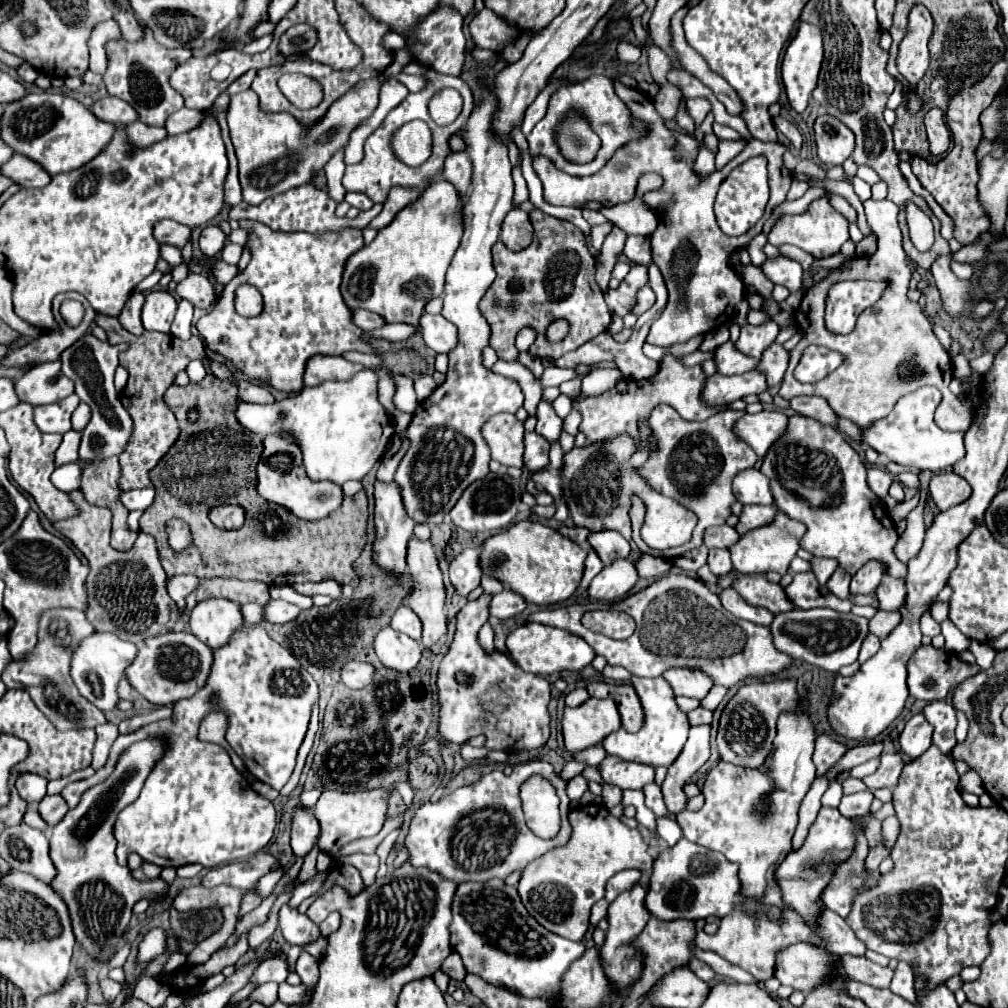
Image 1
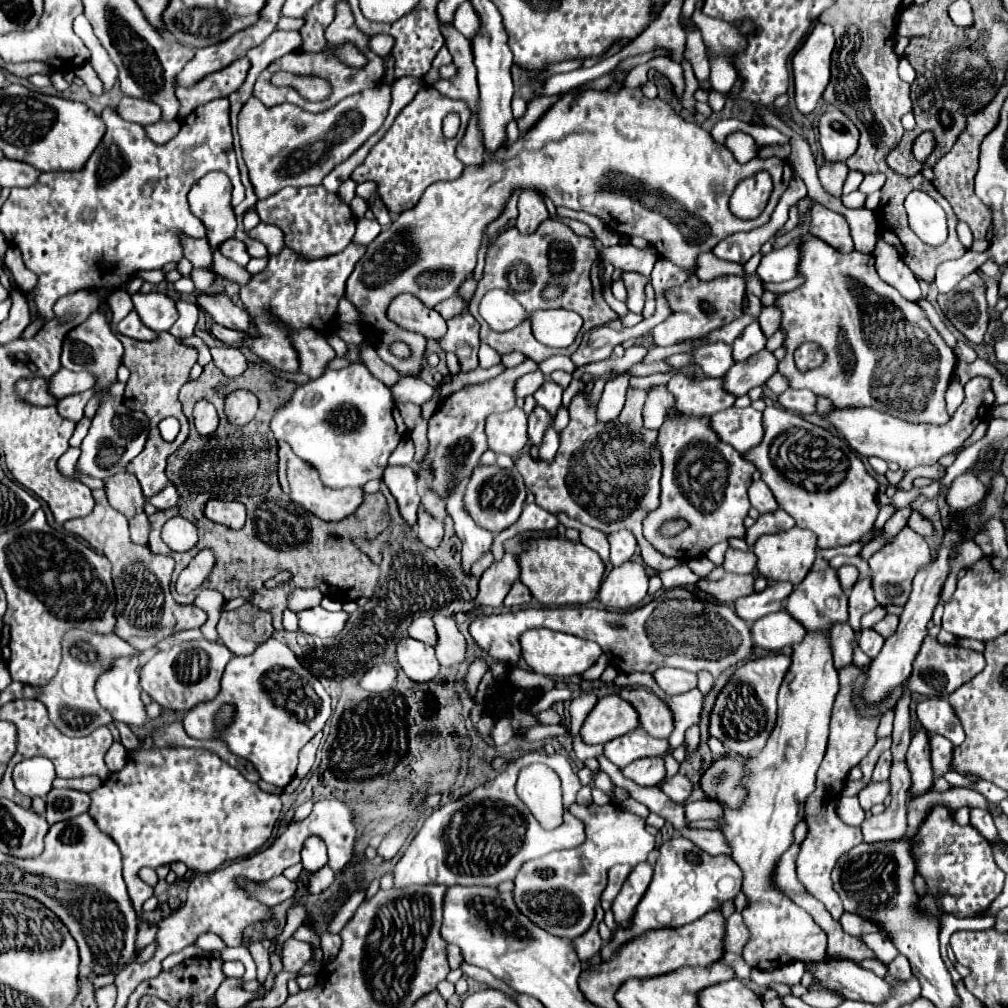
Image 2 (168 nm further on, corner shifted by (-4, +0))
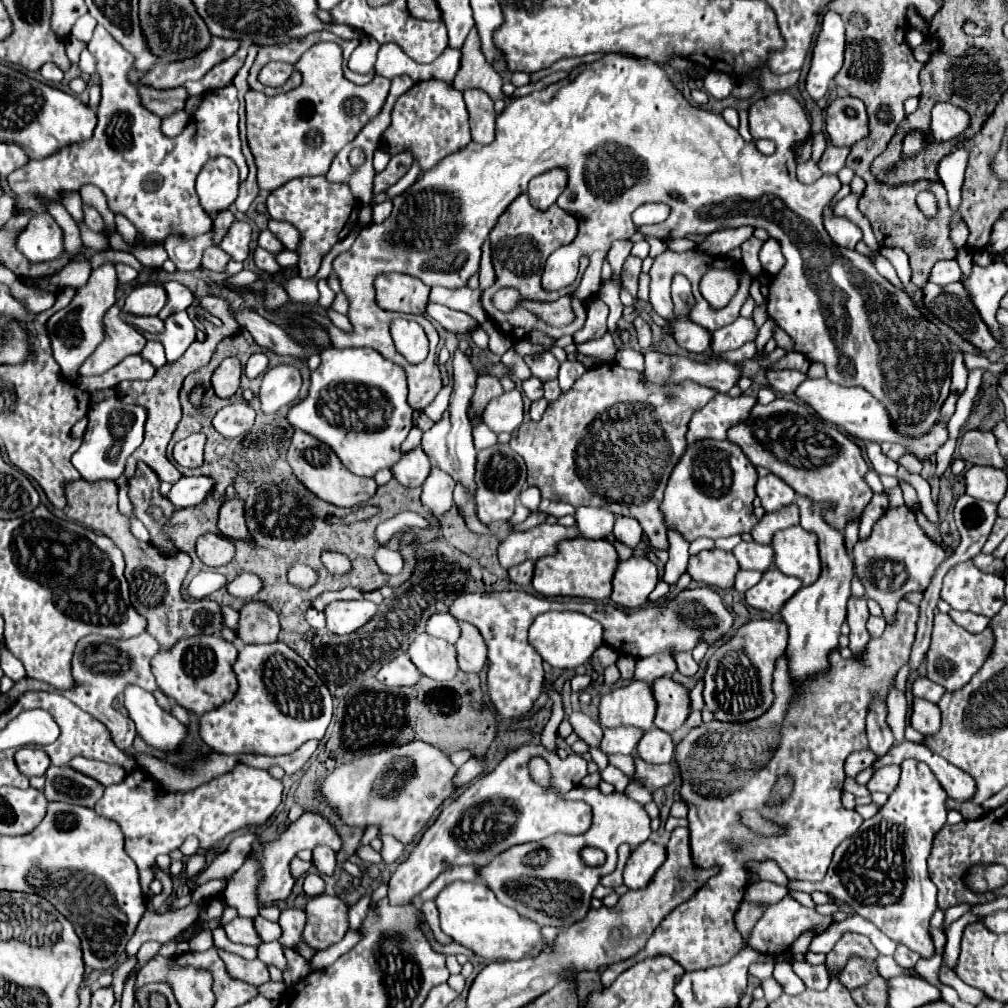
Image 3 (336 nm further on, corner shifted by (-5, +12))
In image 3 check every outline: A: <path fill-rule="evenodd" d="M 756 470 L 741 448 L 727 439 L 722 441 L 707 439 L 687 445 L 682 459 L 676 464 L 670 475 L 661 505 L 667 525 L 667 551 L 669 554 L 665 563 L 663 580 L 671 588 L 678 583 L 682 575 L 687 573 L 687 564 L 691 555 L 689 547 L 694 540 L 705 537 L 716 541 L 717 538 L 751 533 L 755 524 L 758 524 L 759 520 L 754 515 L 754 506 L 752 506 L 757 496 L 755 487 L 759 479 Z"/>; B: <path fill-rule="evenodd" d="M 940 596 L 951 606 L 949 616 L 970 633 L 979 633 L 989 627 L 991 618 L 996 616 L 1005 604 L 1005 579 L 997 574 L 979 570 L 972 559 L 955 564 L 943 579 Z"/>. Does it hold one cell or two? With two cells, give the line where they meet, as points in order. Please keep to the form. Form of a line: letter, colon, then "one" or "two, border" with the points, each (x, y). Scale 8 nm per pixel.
A: two, border (667, 529), (670, 527), (675, 528), (689, 543)
B: two, border (952, 609), (968, 610), (987, 615), (990, 618)

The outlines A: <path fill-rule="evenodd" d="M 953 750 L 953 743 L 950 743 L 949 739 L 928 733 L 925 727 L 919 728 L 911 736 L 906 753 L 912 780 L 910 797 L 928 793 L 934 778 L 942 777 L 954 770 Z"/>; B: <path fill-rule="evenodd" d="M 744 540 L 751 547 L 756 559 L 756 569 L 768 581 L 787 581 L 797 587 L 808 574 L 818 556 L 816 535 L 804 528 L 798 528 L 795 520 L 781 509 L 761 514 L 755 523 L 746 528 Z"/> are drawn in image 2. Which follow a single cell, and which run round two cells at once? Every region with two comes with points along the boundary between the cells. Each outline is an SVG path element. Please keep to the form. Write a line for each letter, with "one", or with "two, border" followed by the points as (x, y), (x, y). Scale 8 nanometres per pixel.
A: two, border (930, 733), (930, 764), (935, 777)
B: two, border (795, 525), (778, 531), (764, 533), (752, 547)

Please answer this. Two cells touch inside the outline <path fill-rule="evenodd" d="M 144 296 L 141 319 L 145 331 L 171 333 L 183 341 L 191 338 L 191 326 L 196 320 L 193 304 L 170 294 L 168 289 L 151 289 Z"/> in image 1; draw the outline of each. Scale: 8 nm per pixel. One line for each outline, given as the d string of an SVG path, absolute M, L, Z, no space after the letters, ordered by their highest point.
M151 289L144 293L145 301L142 306L141 319L145 331L170 333L171 324L178 308L176 295L168 289Z
M179 299L170 333L183 341L189 340L191 338L191 326L196 320L196 316L193 318L193 313L196 314L193 304L185 299Z

